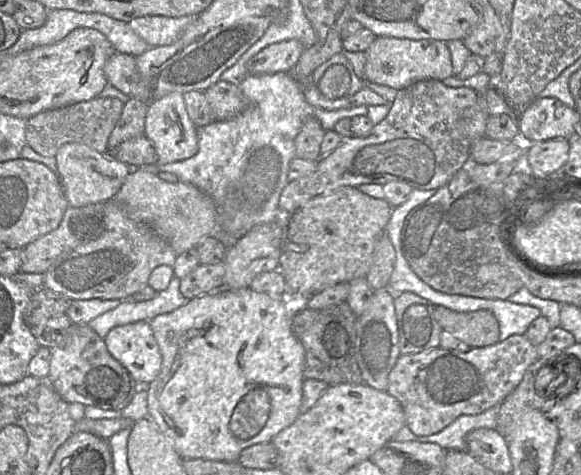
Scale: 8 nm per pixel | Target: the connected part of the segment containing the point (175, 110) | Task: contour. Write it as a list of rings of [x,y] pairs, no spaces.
[[[172,92],[149,103],[144,135],[158,155],[156,165],[186,160],[198,152],[197,127],[188,116],[183,93]]]

